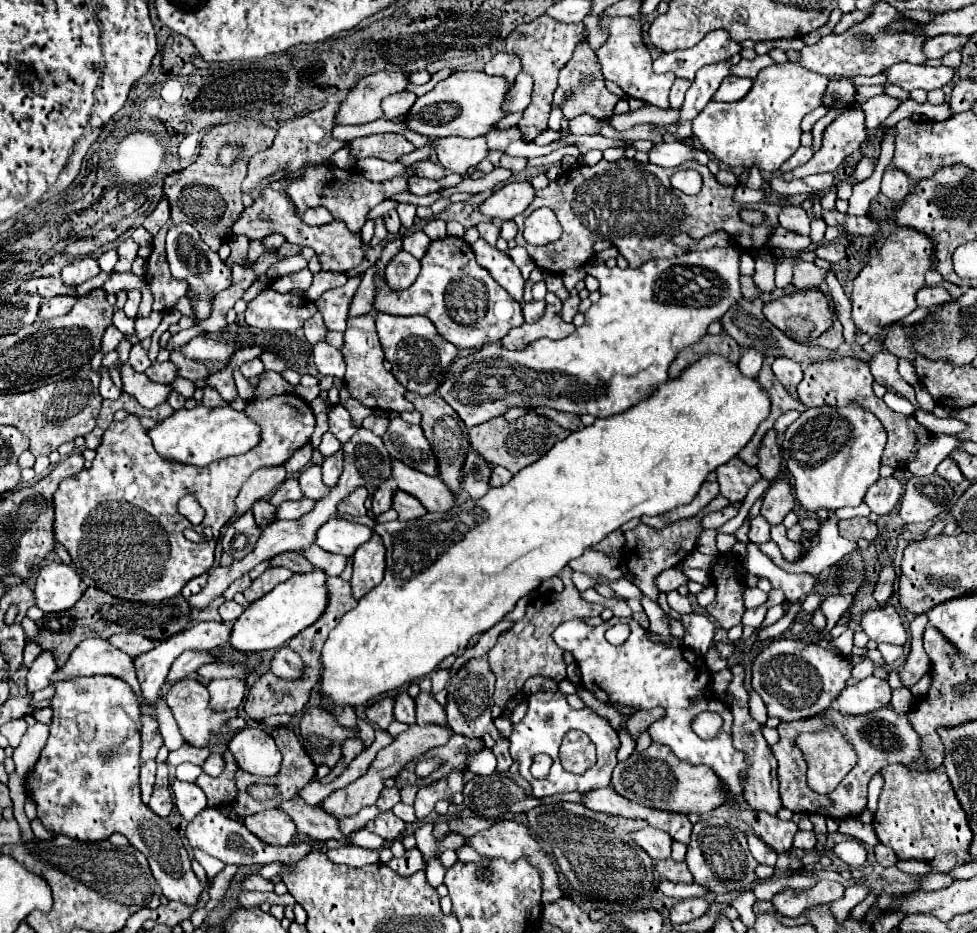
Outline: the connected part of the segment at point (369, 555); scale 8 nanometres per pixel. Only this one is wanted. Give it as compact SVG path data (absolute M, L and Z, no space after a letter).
M372 535L368 543L362 543L354 553L354 575L350 579L354 599L364 597L384 577L384 543L380 535Z

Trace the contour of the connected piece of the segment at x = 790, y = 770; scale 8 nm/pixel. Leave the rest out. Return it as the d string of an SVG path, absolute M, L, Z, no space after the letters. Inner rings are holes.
M888 705L882 707L874 713L862 715L862 717L842 717L840 713L822 713L818 717L812 719L800 719L794 723L780 723L778 725L778 733L780 733L780 741L776 745L770 745L770 751L774 753L774 757L778 759L778 779L780 779L780 797L782 797L782 805L794 813L820 813L824 817L832 817L832 819L848 819L858 815L864 807L866 807L866 795L868 795L868 783L870 779L882 769L888 767L892 763L902 763L908 765L912 759L920 757L920 737L918 733L912 729L912 725L904 715L896 715L896 711ZM824 721L828 725L838 727L854 745L856 753L858 753L858 763L856 767L844 777L844 781L836 787L834 793L830 795L816 795L812 789L808 789L806 785L806 761L800 753L800 749L794 745L794 739L798 733L806 733L806 731L820 731L824 727Z

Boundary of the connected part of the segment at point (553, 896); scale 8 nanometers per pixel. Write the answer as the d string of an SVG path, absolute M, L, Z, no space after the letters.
M500 821L498 825L486 829L486 831L480 831L476 833L474 837L470 837L468 845L472 845L478 853L482 855L488 855L488 857L502 857L506 859L508 863L516 863L520 857L526 855L528 861L532 861L532 865L540 871L540 877L544 879L544 895L542 895L542 901L544 903L550 903L550 901L556 901L562 897L562 889L558 887L558 875L556 875L556 869L552 865L552 859L548 857L548 853L538 845L538 841L530 835L528 827L522 825L522 823L516 823L516 821Z

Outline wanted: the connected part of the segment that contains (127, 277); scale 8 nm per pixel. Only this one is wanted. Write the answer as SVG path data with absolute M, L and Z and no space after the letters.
M112 273L110 279L102 285L108 293L116 293L118 289L134 289L134 287L142 287L144 279L136 277L134 273Z

